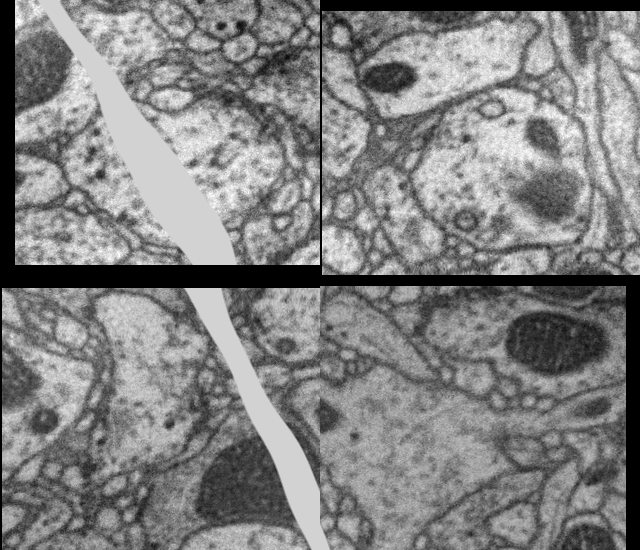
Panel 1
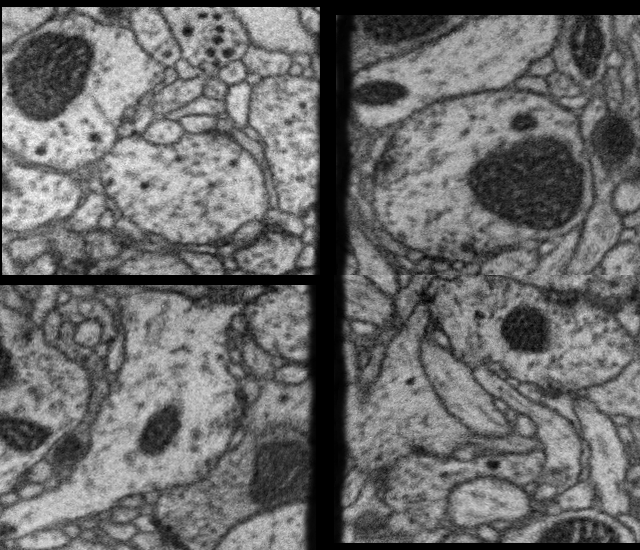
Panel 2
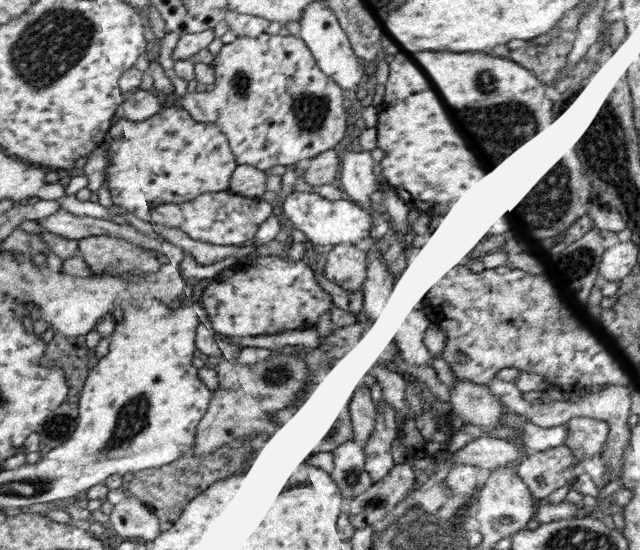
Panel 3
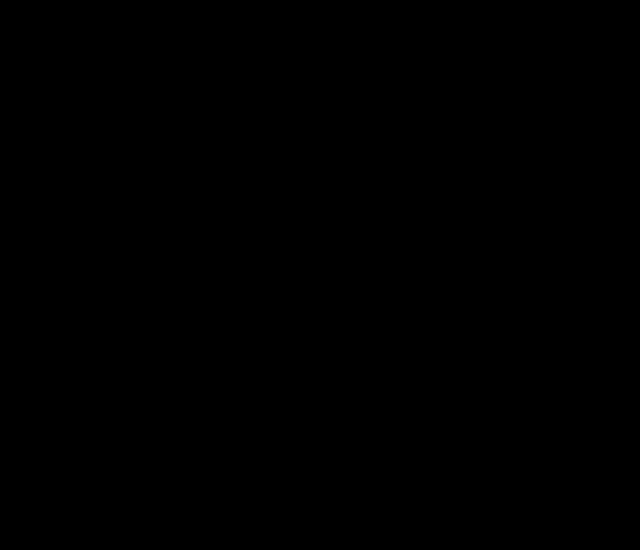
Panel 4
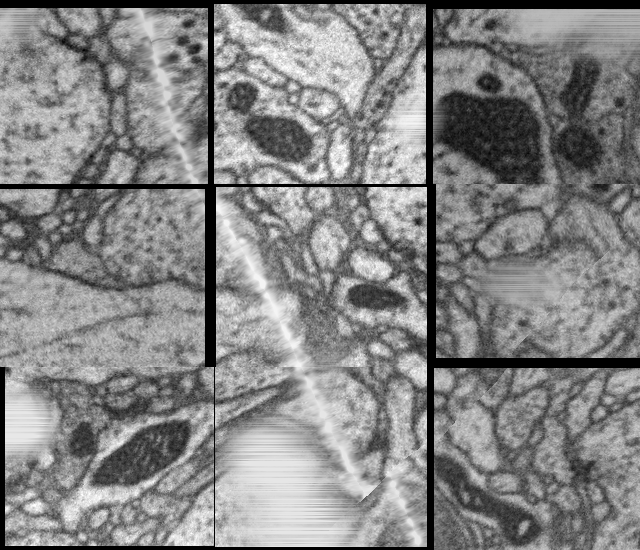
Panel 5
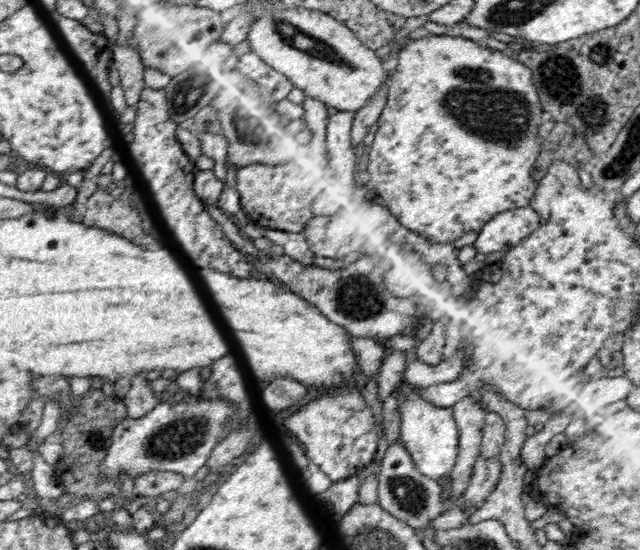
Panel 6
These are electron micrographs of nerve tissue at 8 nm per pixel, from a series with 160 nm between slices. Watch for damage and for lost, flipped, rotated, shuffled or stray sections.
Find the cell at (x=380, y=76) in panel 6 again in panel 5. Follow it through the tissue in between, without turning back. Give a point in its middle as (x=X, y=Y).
(x=318, y=48)

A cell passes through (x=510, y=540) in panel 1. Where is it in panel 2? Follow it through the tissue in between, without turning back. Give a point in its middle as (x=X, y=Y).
(x=491, y=499)

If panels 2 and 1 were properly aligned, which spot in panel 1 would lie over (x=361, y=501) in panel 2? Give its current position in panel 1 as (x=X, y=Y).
(x=383, y=524)

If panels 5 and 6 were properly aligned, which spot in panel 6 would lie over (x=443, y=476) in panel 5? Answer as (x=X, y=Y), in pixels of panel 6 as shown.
(x=406, y=508)

